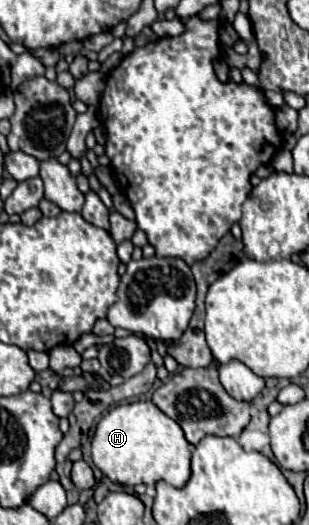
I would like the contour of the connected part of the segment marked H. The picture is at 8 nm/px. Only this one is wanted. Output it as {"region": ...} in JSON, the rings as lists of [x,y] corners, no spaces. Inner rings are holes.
{"region":[[[152,401],[122,403],[110,409],[96,425],[92,461],[112,483],[128,487],[138,483],[154,485],[160,479],[174,487],[182,487],[190,479],[190,443],[182,427],[164,415]]]}

